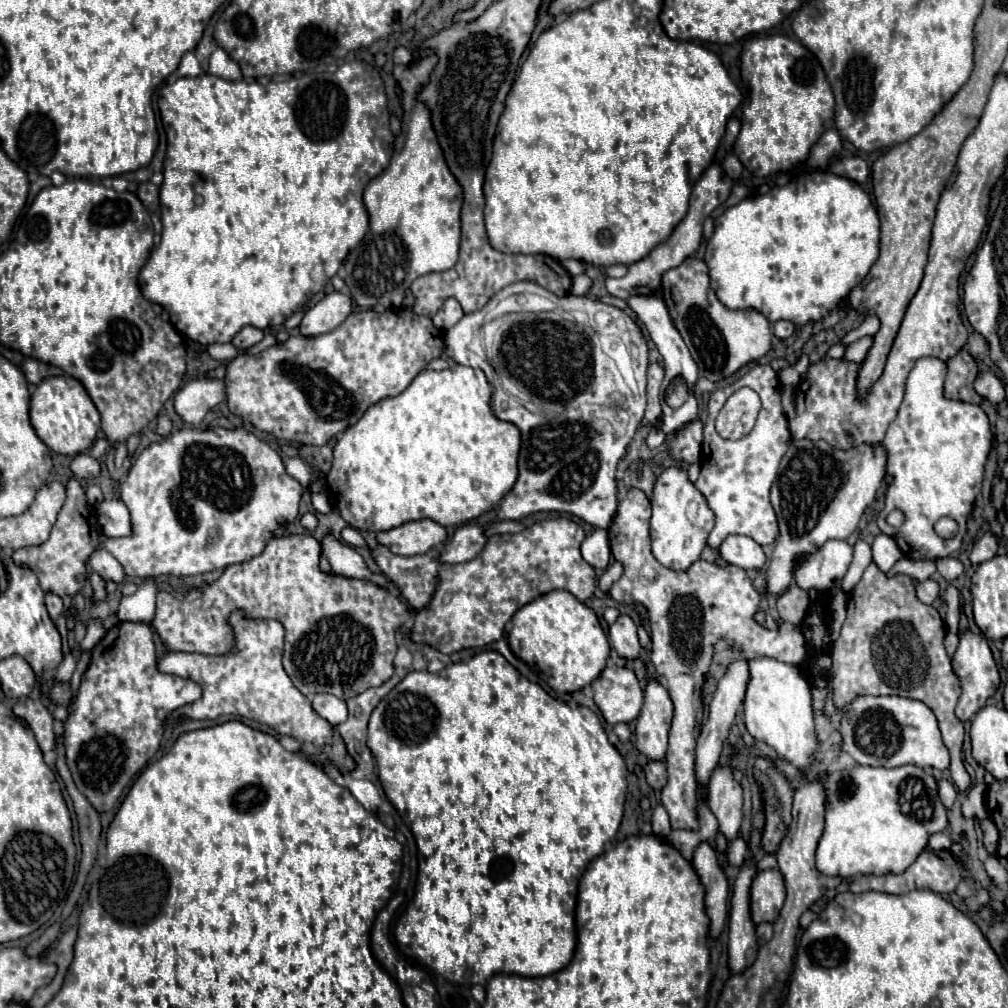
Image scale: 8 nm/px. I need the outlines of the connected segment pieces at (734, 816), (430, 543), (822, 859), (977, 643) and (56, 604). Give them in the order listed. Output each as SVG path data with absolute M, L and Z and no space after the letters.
M730 764L714 770L708 786L708 806L720 822L720 832L734 840L742 824L742 786L734 780Z
M430 518L408 522L378 534L378 542L400 556L426 554L428 550L434 550L436 546L444 544L446 538L448 538L446 528Z
M906 764L898 768L872 768L856 766L850 772L836 770L826 778L828 806L826 806L826 826L816 850L816 868L828 876L854 878L858 874L904 874L904 870L916 860L916 856L928 844L934 832L944 832L948 828L946 808L938 800L936 780L922 768Z
M972 632L960 634L960 646L958 646L958 650L952 658L952 668L954 668L954 672L956 672L956 676L960 678L960 684L962 684L962 696L960 696L958 706L956 706L956 716L962 722L966 722L980 708L984 708L986 700L996 692L996 688L1000 684L1000 674L998 674L998 668L996 668L996 662L994 662L994 656L990 652L986 638L976 636Z
M46 594L46 608L48 608L50 618L56 622L58 616L62 616L62 612L64 612L62 598L60 596L54 596L54 594Z

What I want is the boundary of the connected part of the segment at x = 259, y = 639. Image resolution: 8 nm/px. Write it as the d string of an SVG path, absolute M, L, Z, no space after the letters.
M234 612L230 618L236 634L234 652L216 658L199 653L165 652L158 660L160 672L178 674L182 678L190 678L202 686L202 698L176 710L168 724L174 724L180 716L206 720L218 718L220 714L238 714L244 718L252 718L256 722L272 726L276 732L284 736L292 736L302 742L312 742L322 750L322 760L334 762L336 768L350 770L354 766L348 756L340 736L336 736L334 728L312 710L310 700L294 688L282 668L282 644L284 644L284 628L276 620L246 620L242 612Z

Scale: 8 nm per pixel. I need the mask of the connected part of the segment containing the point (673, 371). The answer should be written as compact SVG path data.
M630 296L630 298L628 298L628 304L630 304L630 308L638 314L640 322L648 328L650 338L654 340L656 348L658 348L660 354L662 354L664 370L666 370L666 376L664 376L664 388L670 384L670 380L674 380L676 376L680 376L680 378L688 384L688 388L692 390L694 384L696 384L698 378L700 378L700 372L698 372L698 366L696 366L696 362L692 360L690 352L688 352L688 346L684 344L680 332L678 332L676 326L672 324L672 318L670 318L670 314L668 314L666 304L664 304L660 298L656 298L656 296Z

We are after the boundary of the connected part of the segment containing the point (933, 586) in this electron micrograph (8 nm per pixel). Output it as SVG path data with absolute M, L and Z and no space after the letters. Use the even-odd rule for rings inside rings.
M926 580L924 584L920 584L920 586L916 586L916 596L918 596L918 600L920 602L924 602L924 604L932 604L936 598L938 598L938 584L934 582L934 580Z

